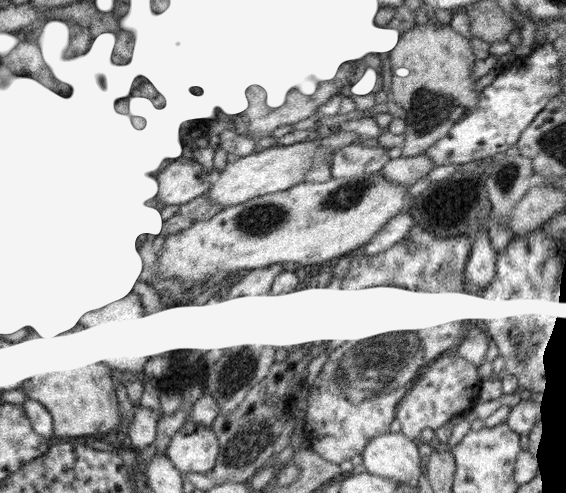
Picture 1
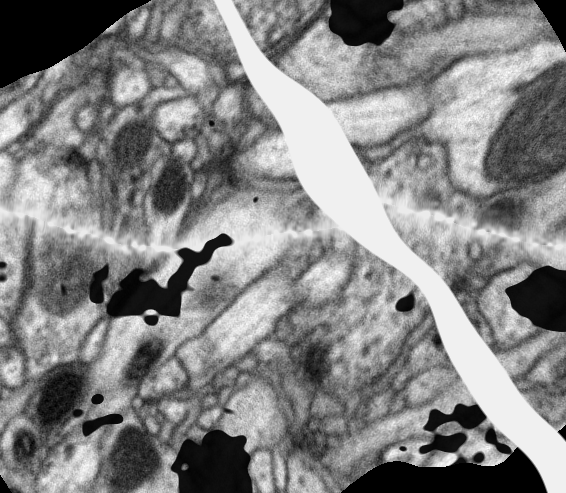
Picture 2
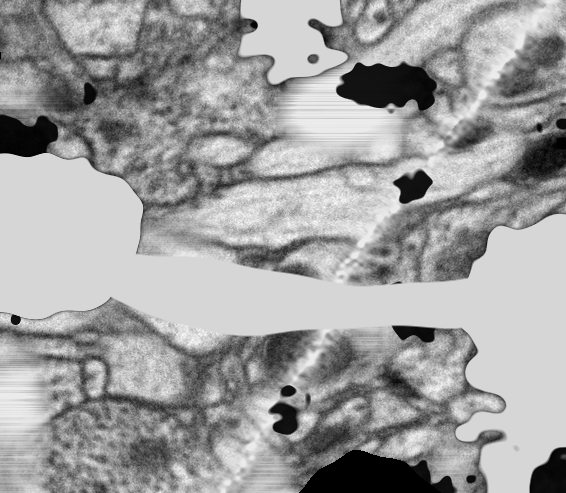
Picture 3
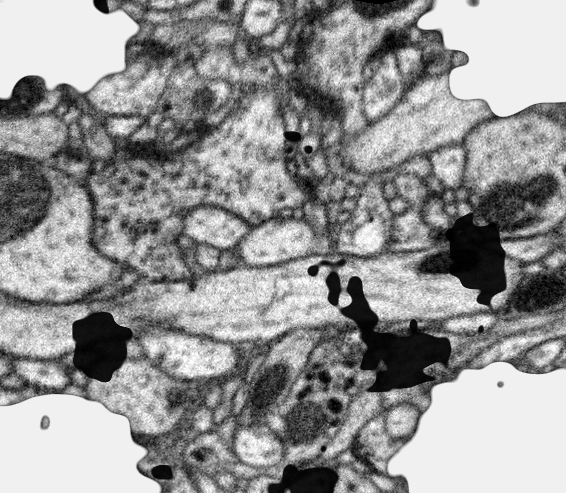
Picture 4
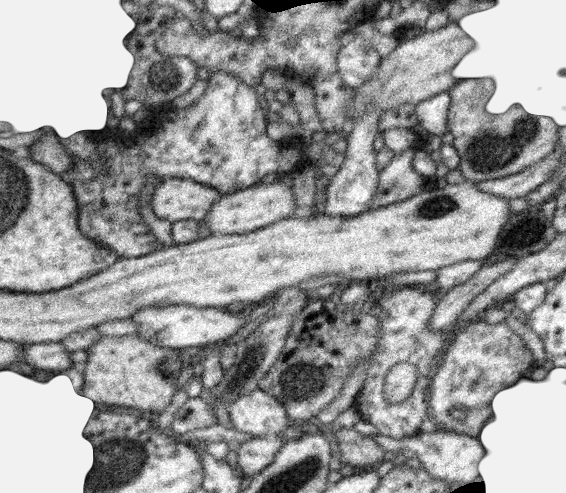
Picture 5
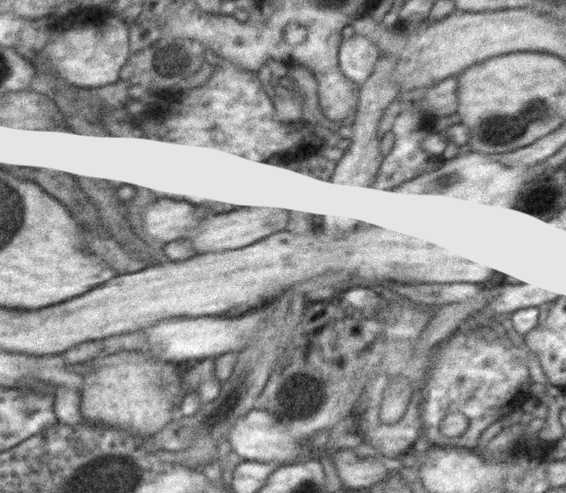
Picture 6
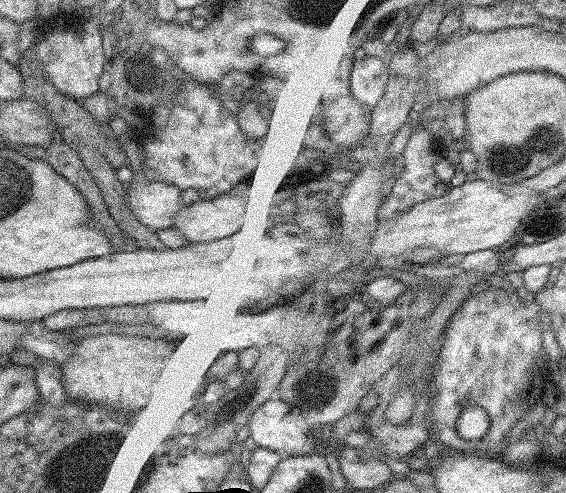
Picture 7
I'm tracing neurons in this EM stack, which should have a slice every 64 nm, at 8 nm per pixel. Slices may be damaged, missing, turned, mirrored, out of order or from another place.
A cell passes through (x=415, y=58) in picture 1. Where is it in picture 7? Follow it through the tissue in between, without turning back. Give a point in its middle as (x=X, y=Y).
(x=519, y=126)

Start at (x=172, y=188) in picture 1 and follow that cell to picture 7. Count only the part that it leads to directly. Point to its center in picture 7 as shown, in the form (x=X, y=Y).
(x=151, y=205)

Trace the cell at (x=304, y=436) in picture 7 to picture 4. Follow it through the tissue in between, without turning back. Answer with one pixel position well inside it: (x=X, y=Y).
(x=255, y=445)

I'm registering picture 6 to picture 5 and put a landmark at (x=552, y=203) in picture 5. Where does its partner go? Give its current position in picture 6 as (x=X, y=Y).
(x=561, y=173)

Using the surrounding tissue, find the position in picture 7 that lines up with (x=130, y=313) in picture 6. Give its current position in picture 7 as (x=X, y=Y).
(x=119, y=288)

